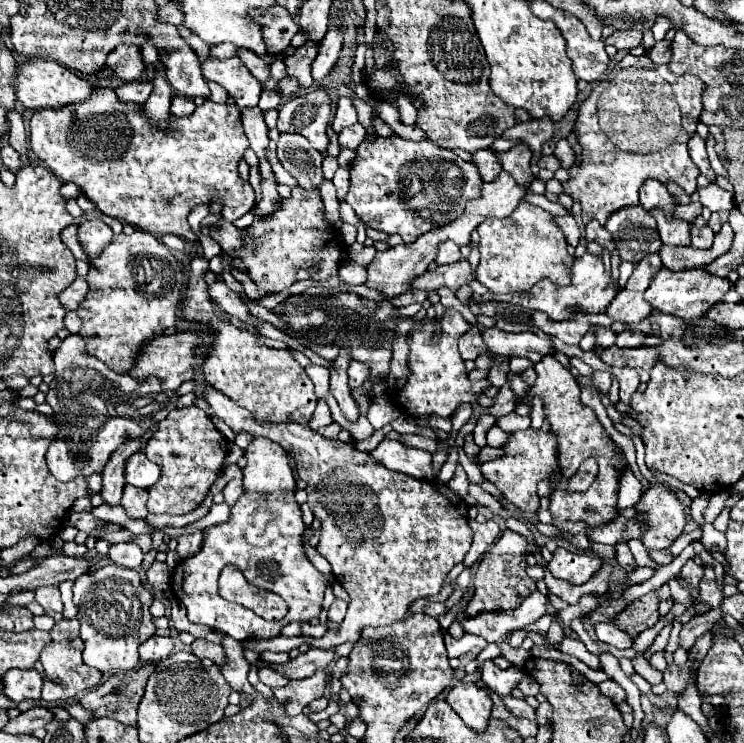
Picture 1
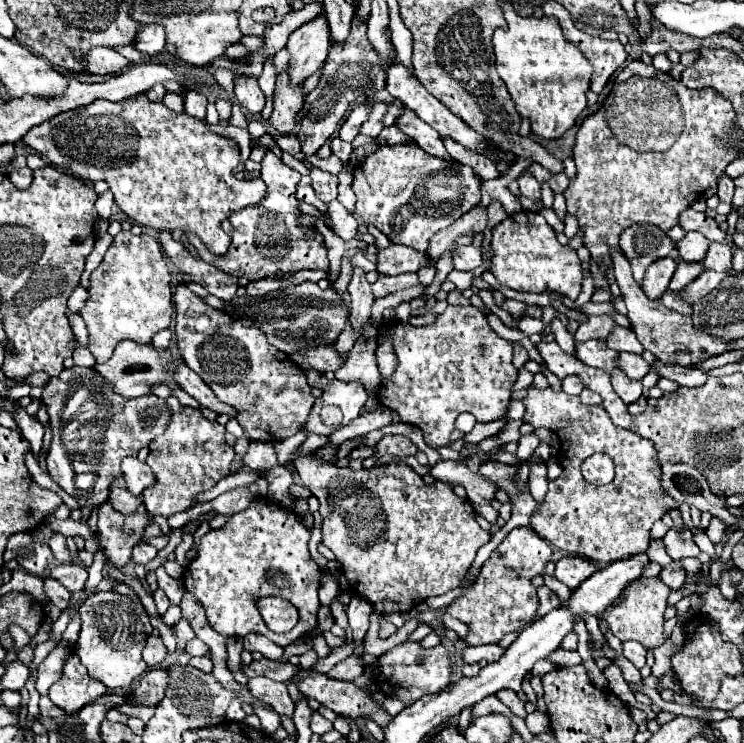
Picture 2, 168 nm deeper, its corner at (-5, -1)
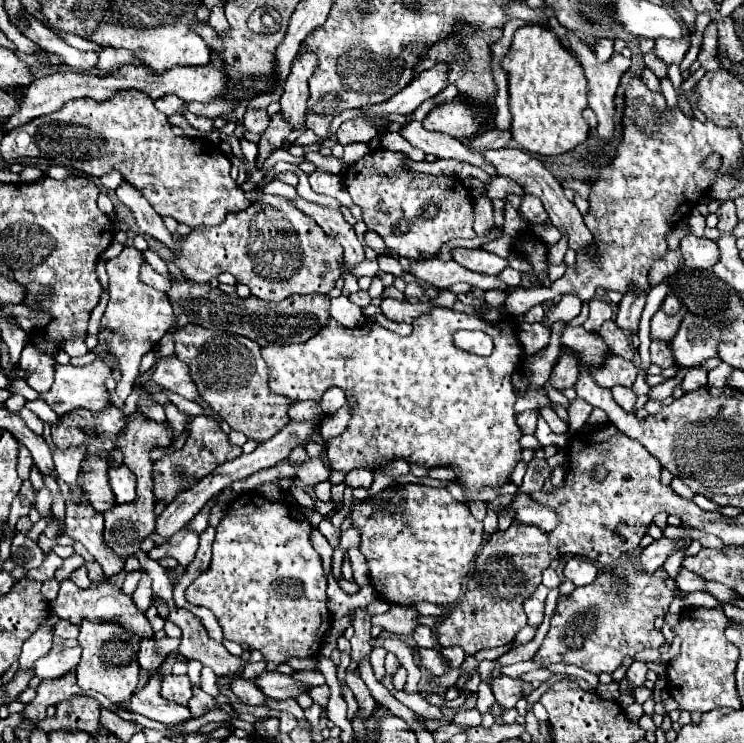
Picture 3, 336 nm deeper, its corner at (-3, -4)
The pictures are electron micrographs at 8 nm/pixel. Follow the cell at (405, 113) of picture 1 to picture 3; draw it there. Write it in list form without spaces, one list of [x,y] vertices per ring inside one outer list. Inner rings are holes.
[[[524,195],[520,211],[524,213],[526,221],[530,221],[530,223],[544,223],[548,219],[548,213],[544,211],[542,201],[536,195]]]

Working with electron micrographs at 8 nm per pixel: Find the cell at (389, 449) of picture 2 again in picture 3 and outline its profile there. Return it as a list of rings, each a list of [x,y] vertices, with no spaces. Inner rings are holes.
[[[356,469],[356,471],[350,471],[348,475],[346,475],[346,485],[348,487],[370,487],[372,485],[372,481],[374,481],[374,477],[372,477],[372,469]]]

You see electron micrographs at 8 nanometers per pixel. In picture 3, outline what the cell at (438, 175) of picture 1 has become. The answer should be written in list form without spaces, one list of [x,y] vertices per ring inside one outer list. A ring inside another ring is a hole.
[[[382,148],[376,149],[376,151],[370,151],[370,153],[364,155],[362,159],[358,159],[356,163],[348,165],[346,177],[344,177],[344,185],[346,185],[346,189],[348,189],[350,197],[352,197],[352,201],[360,207],[360,211],[362,211],[362,221],[366,223],[366,227],[368,227],[370,231],[376,231],[376,233],[384,239],[386,247],[392,249],[392,251],[396,251],[400,257],[408,257],[408,259],[420,259],[420,257],[426,257],[426,255],[438,257],[440,247],[442,247],[446,241],[450,241],[450,239],[472,239],[472,237],[476,237],[476,233],[474,233],[474,229],[472,229],[472,223],[474,223],[474,199],[472,199],[472,193],[464,187],[464,183],[462,183],[460,179],[448,177],[448,175],[430,175],[430,173],[420,173],[420,171],[406,169],[406,167],[404,167],[404,153],[394,153],[394,151],[388,151],[388,149]]]

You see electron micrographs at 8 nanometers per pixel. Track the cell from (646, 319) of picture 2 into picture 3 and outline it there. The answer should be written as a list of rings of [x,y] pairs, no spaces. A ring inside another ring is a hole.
[[[652,339],[650,359],[652,359],[654,365],[660,365],[662,369],[676,365],[676,359],[672,357],[672,345],[670,343],[664,343],[660,339]]]

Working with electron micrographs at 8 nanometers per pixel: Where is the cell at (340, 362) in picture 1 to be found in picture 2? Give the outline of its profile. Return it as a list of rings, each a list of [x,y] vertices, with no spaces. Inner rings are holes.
[[[358,266],[352,268],[352,280],[348,284],[348,292],[352,298],[350,322],[360,332],[362,324],[366,324],[370,320],[370,308],[372,308],[374,296],[370,292],[370,284],[366,282],[366,272]]]

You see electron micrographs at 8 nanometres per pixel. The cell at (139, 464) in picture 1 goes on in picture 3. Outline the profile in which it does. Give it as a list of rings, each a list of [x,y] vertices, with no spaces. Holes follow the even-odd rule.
[[[120,465],[116,469],[110,469],[108,477],[116,503],[132,503],[136,497],[136,475],[126,465]]]

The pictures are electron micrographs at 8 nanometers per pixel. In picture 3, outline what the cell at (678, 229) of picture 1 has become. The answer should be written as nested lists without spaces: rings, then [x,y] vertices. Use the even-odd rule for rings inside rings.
[[[686,235],[680,241],[680,251],[688,269],[710,269],[720,257],[716,241],[694,235]]]

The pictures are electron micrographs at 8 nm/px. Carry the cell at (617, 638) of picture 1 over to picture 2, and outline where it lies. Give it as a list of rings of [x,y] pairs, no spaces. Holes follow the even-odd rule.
[[[624,642],[624,656],[640,670],[646,664],[646,648],[638,642]]]

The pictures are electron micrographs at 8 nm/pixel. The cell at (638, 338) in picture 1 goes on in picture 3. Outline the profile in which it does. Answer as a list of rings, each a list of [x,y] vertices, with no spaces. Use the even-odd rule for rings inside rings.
[[[610,319],[602,325],[600,329],[600,337],[604,339],[604,343],[608,345],[608,349],[620,357],[626,357],[628,361],[634,359],[634,351],[632,351],[632,345],[630,345],[630,339],[628,335]]]

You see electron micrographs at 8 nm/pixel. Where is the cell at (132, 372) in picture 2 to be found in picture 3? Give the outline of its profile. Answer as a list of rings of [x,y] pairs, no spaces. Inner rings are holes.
[[[98,357],[90,365],[74,367],[74,365],[56,365],[56,381],[52,389],[42,397],[50,407],[56,411],[56,415],[66,415],[68,411],[76,407],[86,407],[92,411],[102,411],[106,407],[114,407],[110,393],[106,389],[106,379],[112,377],[112,365],[106,357]]]

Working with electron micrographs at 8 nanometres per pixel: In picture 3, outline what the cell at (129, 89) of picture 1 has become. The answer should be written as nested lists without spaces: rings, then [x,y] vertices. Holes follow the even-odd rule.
[[[166,95],[166,97],[156,99],[154,105],[156,105],[156,109],[162,111],[164,115],[174,115],[174,113],[182,113],[184,101],[180,101],[176,95]]]

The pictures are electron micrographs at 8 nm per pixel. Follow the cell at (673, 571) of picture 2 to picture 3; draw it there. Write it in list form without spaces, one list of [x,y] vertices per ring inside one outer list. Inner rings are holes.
[[[680,569],[678,577],[676,577],[676,585],[682,591],[706,591],[704,589],[704,579],[700,579],[696,573],[690,573],[688,569]]]

